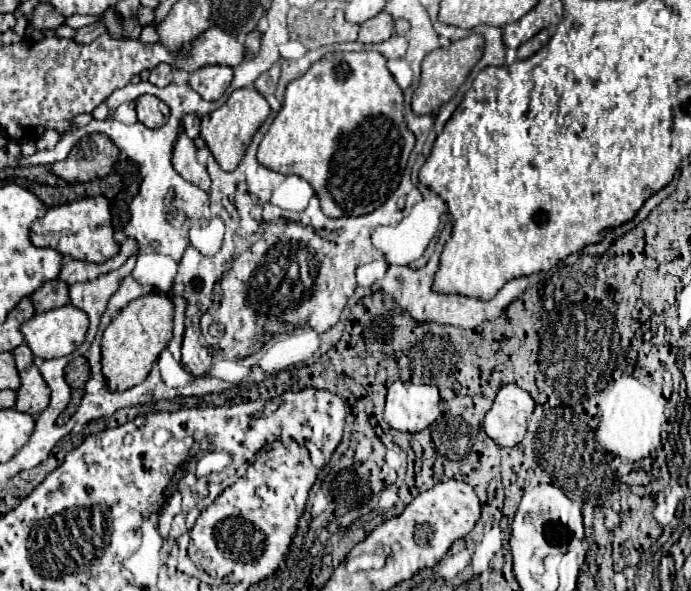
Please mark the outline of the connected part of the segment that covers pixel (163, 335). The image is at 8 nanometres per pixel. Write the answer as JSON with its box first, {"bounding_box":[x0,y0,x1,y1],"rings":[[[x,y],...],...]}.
{"bounding_box":[102,292,174,392],"rings":[[[150,292],[132,300],[104,330],[102,336],[102,372],[112,392],[128,390],[146,380],[152,364],[168,346],[174,326],[174,304],[168,294]]]}

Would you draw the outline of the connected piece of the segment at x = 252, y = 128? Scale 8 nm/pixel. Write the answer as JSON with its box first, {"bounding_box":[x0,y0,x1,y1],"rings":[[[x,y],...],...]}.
{"bounding_box":[200,88,270,172],"rings":[[[240,88],[230,94],[230,98],[226,100],[224,106],[220,106],[218,110],[214,110],[202,118],[200,136],[204,138],[206,146],[210,148],[210,152],[214,154],[214,158],[222,170],[226,170],[226,172],[236,170],[236,166],[244,158],[244,152],[250,146],[256,130],[264,124],[268,114],[270,114],[270,106],[256,88]]]}

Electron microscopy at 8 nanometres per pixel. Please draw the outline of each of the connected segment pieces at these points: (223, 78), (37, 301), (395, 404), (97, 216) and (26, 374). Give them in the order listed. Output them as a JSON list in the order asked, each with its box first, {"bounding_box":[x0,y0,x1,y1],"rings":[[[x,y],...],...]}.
[{"bounding_box":[190,66,234,100],"rings":[[[202,66],[190,74],[190,86],[204,100],[218,100],[234,78],[234,70],[230,66]]]},{"bounding_box":[30,280,70,312],"rings":[[[62,280],[46,282],[30,298],[34,302],[36,312],[48,312],[48,310],[60,308],[60,306],[66,306],[68,300],[70,300],[70,296],[68,296],[68,284],[62,282]]]},{"bounding_box":[386,382,440,432],"rings":[[[394,382],[386,396],[386,422],[398,432],[422,432],[440,416],[440,395],[436,386]]]},{"bounding_box":[32,196,120,262],"rings":[[[104,196],[82,198],[70,204],[62,204],[50,208],[42,218],[38,218],[32,226],[32,232],[40,238],[32,238],[34,246],[50,246],[58,248],[64,256],[72,256],[76,260],[86,262],[102,262],[118,254],[120,246],[114,240],[114,226],[110,214],[110,202]]]},{"bounding_box":[14,344,50,416],"rings":[[[20,344],[14,350],[16,366],[22,378],[22,386],[18,390],[18,400],[16,400],[16,410],[28,412],[36,416],[50,404],[50,386],[44,382],[40,370],[34,364],[34,354],[26,344]]]}]

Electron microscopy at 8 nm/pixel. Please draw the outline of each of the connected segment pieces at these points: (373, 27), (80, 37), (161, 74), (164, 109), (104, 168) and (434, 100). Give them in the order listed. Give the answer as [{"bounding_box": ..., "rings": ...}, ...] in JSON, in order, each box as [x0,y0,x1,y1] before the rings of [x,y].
[{"bounding_box":[358,12,394,44],"rings":[[[380,12],[378,16],[366,20],[360,26],[358,42],[370,44],[370,42],[384,42],[394,34],[394,18],[388,12]]]},{"bounding_box":[74,24,106,44],"rings":[[[92,24],[92,26],[82,26],[76,30],[74,34],[74,42],[78,44],[90,44],[92,40],[96,40],[102,32],[106,32],[106,28],[102,24]]]},{"bounding_box":[150,64,172,86],"rings":[[[158,64],[150,72],[150,82],[154,86],[168,86],[172,82],[172,68],[170,68],[170,64]]]},{"bounding_box":[136,94,170,128],"rings":[[[144,94],[136,100],[136,112],[138,112],[138,120],[148,128],[162,126],[170,116],[170,108],[162,100],[150,94]]]},{"bounding_box":[52,134,120,182],"rings":[[[106,134],[84,136],[66,160],[52,164],[52,172],[66,182],[90,182],[112,172],[120,150]]]},{"bounding_box":[412,34,484,114],"rings":[[[470,34],[462,40],[452,42],[448,48],[438,48],[438,50],[430,52],[422,62],[420,86],[416,88],[416,92],[412,96],[414,114],[432,114],[442,104],[446,104],[456,94],[456,90],[464,84],[464,80],[468,78],[474,64],[482,58],[482,50],[484,50],[484,36],[482,34]]]}]

